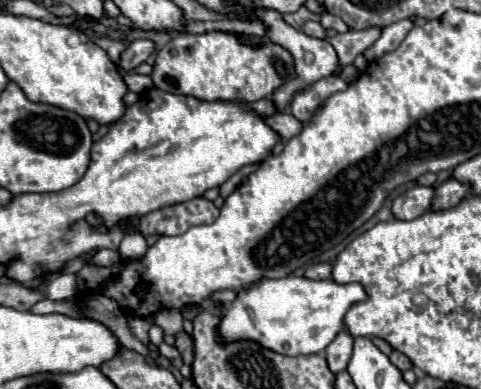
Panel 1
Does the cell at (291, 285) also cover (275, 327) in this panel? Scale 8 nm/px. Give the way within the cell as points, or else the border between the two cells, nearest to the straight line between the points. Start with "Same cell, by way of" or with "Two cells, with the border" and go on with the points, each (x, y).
Same cell, by way of (261, 322)

